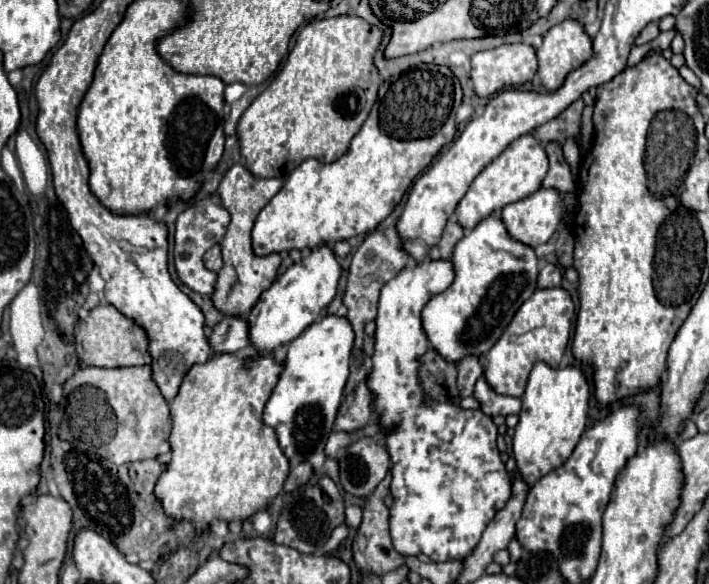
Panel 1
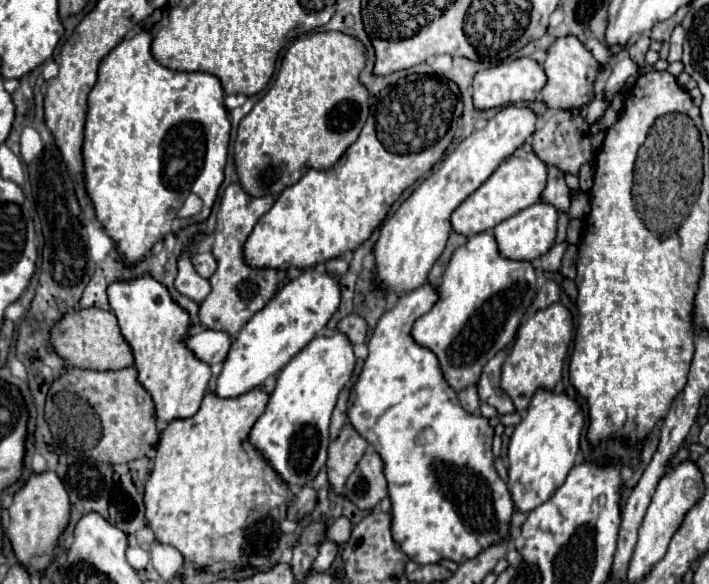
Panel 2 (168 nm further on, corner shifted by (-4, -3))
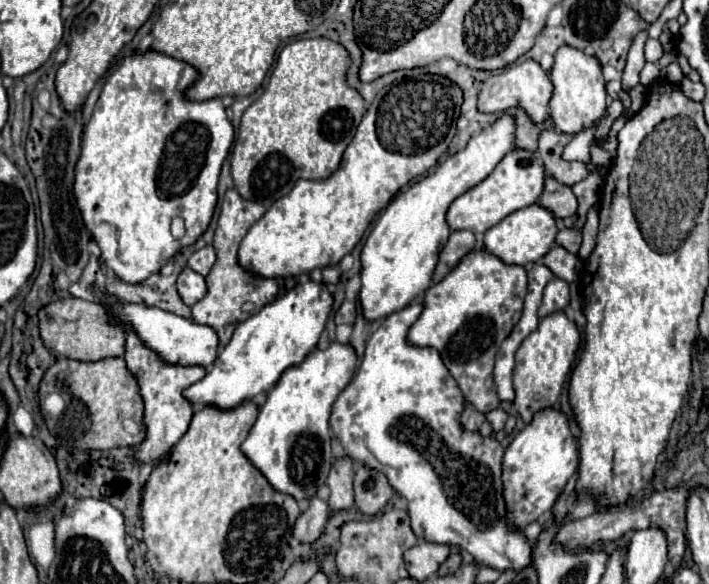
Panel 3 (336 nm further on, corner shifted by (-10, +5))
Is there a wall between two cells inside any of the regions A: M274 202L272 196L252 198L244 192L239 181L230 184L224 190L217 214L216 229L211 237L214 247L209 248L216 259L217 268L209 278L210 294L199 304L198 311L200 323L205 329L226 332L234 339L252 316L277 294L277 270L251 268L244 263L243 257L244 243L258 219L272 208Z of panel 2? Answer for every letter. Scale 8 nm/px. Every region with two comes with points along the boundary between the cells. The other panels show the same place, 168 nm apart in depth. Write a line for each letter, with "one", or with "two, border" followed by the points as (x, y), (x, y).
A: one

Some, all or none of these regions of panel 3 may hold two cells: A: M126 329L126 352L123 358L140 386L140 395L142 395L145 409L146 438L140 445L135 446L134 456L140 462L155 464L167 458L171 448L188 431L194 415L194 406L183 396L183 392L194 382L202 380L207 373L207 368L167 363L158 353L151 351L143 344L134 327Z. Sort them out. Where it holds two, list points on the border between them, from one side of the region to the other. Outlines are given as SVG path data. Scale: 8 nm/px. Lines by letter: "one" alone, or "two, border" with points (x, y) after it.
A: one

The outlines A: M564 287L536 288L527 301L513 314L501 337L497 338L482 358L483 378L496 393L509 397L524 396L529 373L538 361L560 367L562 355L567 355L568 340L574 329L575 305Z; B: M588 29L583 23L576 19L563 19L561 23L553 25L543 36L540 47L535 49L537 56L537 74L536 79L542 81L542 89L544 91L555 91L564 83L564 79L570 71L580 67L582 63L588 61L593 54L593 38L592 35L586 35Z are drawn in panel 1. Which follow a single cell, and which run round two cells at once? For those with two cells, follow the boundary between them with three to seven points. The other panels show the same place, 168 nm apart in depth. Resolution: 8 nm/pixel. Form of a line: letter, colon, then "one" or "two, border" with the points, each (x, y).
A: one
B: one

